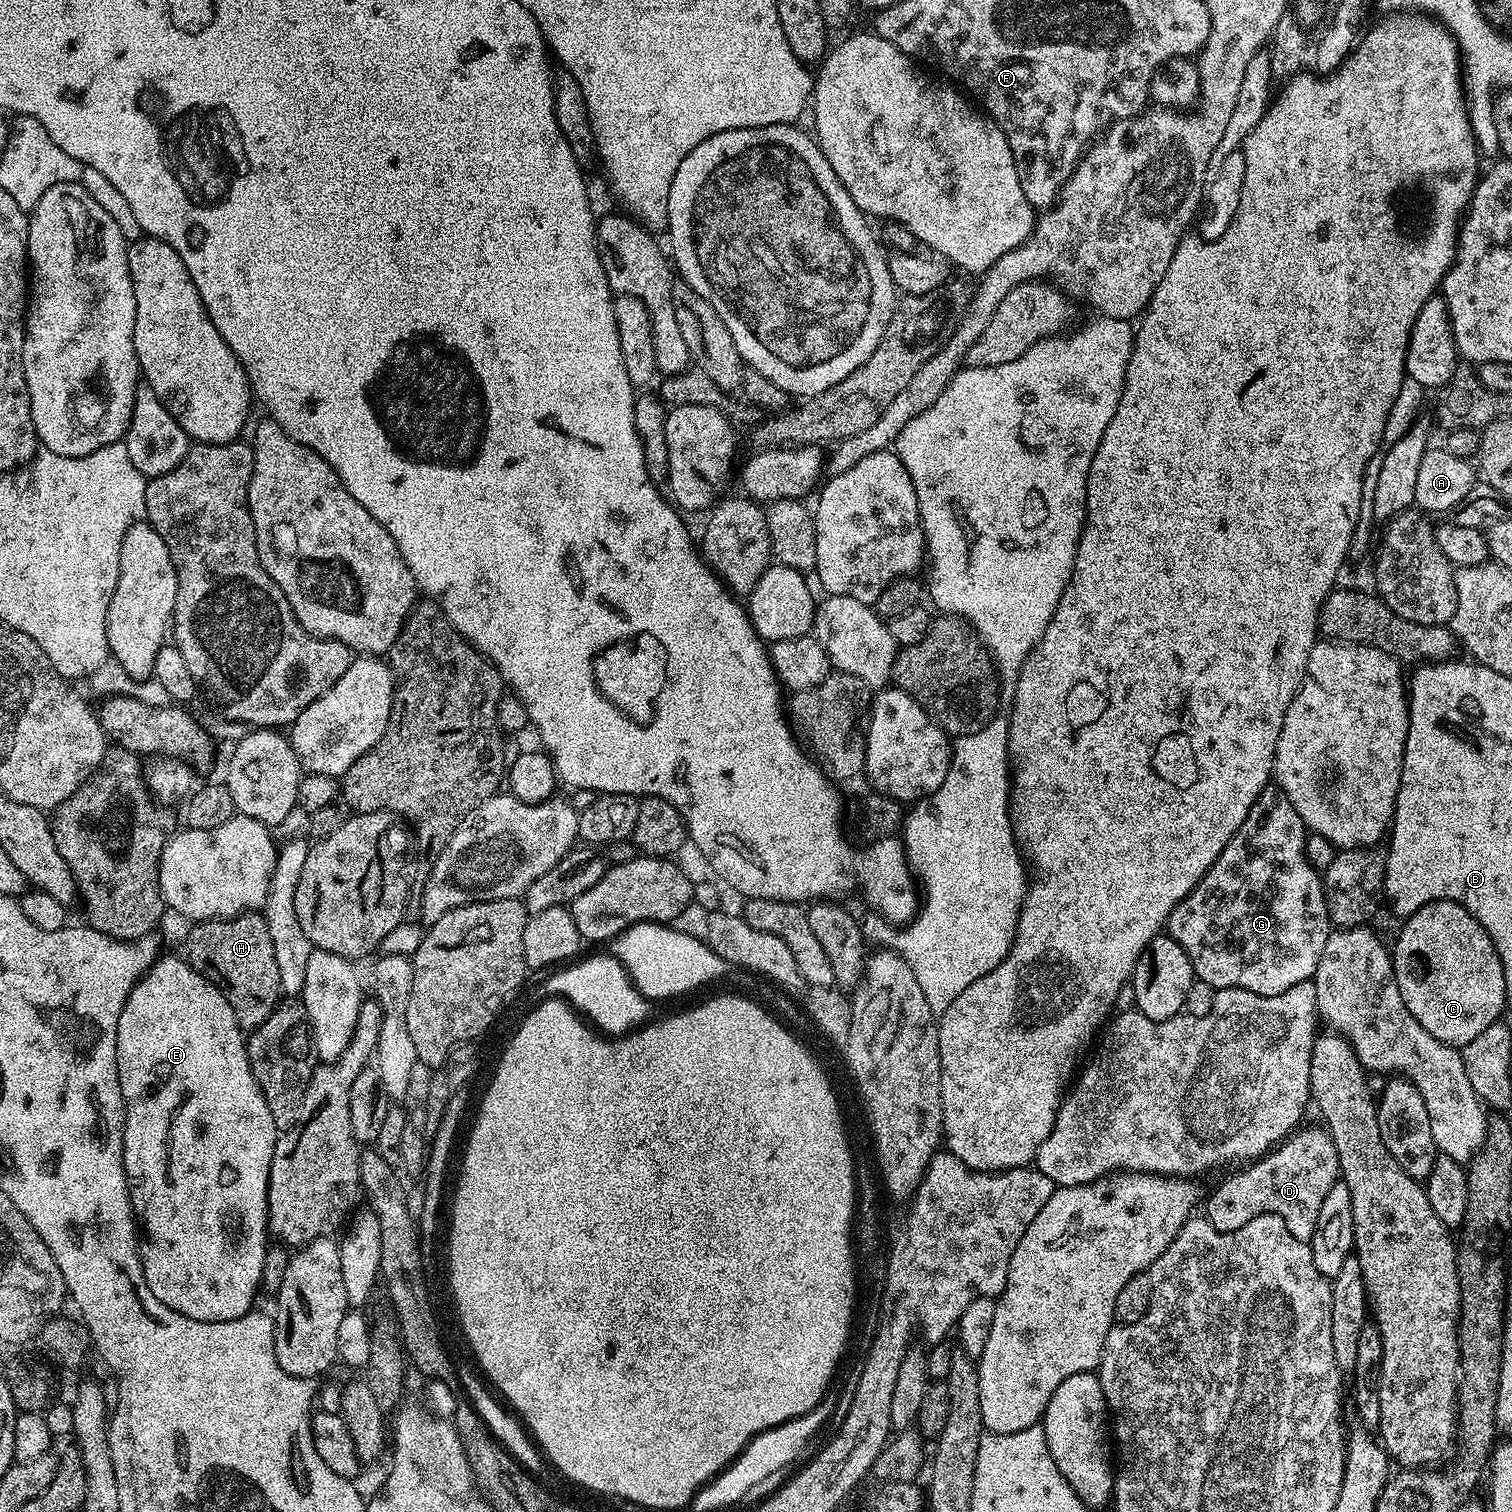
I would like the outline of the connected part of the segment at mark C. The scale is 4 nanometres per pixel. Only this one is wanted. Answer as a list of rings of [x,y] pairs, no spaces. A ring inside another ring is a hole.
[[[1435,900],[1433,904],[1422,906],[1401,924],[1404,925],[1396,936],[1396,945],[1393,943],[1390,951],[1402,1002],[1406,1002],[1406,1010],[1418,1018],[1422,1030],[1434,1034],[1438,1042],[1462,1049],[1474,1042],[1486,1026],[1503,1017],[1500,1015],[1509,1001],[1506,998],[1506,974],[1502,974],[1502,958],[1498,958],[1498,950],[1484,927],[1462,905],[1449,900]]]

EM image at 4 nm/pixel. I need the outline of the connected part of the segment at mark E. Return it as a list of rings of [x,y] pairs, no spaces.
[[[161,955],[147,972],[140,977],[140,981],[132,986],[126,1002],[122,1006],[122,1014],[118,1018],[118,1030],[116,1031],[116,1057],[118,1058],[118,1082],[122,1086],[122,1098],[124,1099],[124,1173],[128,1179],[128,1193],[132,1199],[132,1210],[142,1229],[143,1239],[139,1241],[140,1261],[142,1270],[146,1278],[146,1286],[150,1286],[150,1294],[162,1302],[162,1306],[170,1306],[178,1314],[186,1314],[186,1318],[194,1318],[198,1322],[230,1322],[234,1318],[242,1318],[248,1312],[253,1311],[256,1300],[256,1292],[261,1291],[261,1280],[263,1262],[266,1261],[267,1250],[270,1247],[270,1233],[268,1230],[268,1179],[270,1178],[270,1158],[274,1154],[278,1129],[274,1118],[270,1118],[270,1106],[266,1106],[264,1092],[260,1089],[260,1084],[254,1078],[250,1070],[248,1061],[248,1045],[245,1033],[240,1027],[240,1023],[234,1018],[234,1010],[230,1010],[230,1002],[218,990],[218,986],[211,984],[198,970],[189,966],[188,961],[176,956]]]

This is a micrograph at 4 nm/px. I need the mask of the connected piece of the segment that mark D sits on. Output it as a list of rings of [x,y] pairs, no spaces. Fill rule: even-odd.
[[[1300,1126],[1287,1138],[1280,1141],[1267,1154],[1259,1157],[1255,1162],[1249,1163],[1241,1172],[1233,1174],[1229,1180],[1224,1180],[1212,1193],[1207,1193],[1208,1212],[1206,1218],[1219,1232],[1233,1232],[1242,1230],[1246,1222],[1263,1216],[1280,1216],[1290,1226],[1290,1234],[1294,1238],[1305,1242],[1311,1241],[1314,1234],[1314,1226],[1318,1226],[1318,1210],[1322,1210],[1322,1201],[1330,1192],[1330,1186],[1334,1186],[1340,1180],[1340,1163],[1338,1162],[1338,1150],[1334,1150],[1334,1142],[1330,1134],[1323,1127],[1304,1128]]]

